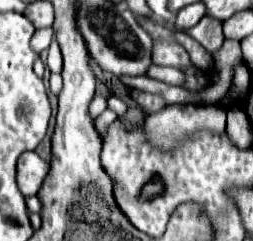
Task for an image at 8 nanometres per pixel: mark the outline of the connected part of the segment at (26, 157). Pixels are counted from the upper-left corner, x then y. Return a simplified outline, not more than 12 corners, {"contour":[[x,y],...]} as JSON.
{"contour":[[37,152],[21,154],[17,186],[35,196],[49,172]]}

